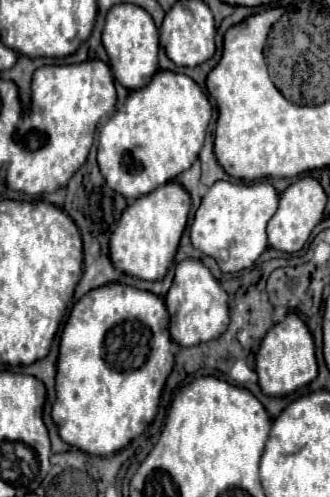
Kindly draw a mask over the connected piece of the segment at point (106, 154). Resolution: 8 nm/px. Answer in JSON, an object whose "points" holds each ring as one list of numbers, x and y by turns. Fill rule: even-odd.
{"points":[[157,71,147,87,129,93,125,105,117,109,101,125,99,145,97,145,99,171,103,173,107,185,111,185,111,189,115,189,125,199,143,197,151,193,151,189,169,183,171,179,175,179,179,173,187,171,193,165,203,147,209,121,211,121,211,103,191,77,173,71]]}

